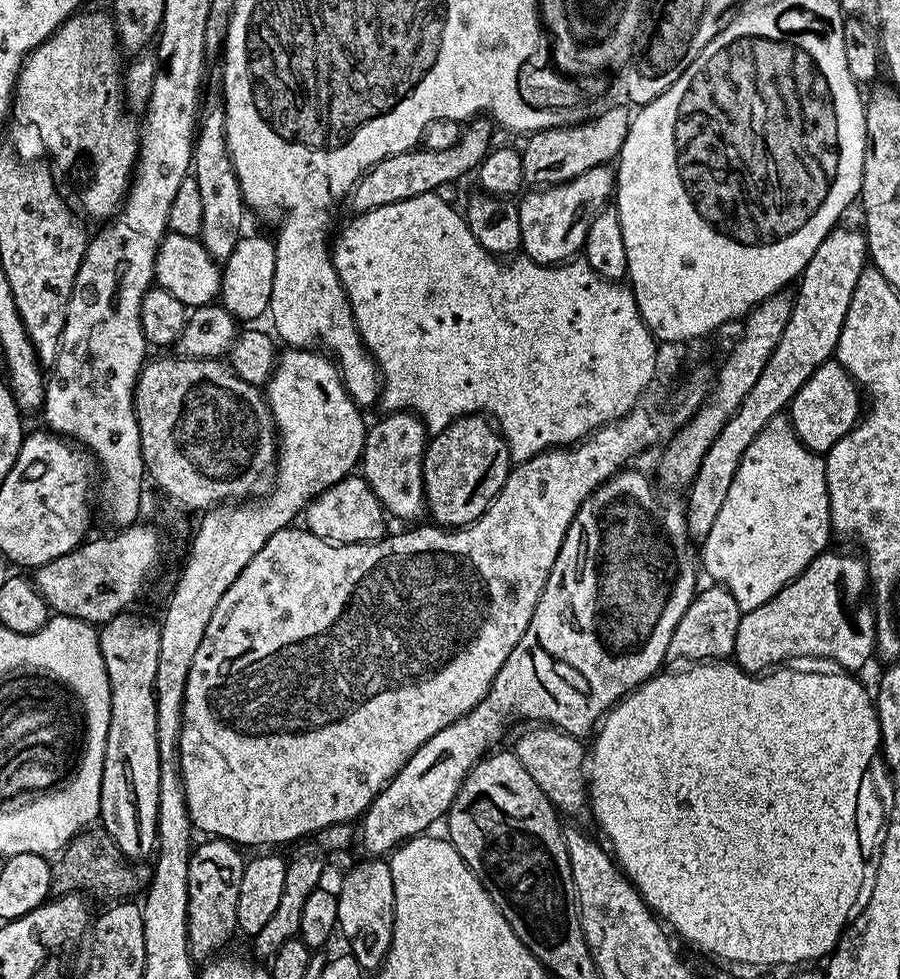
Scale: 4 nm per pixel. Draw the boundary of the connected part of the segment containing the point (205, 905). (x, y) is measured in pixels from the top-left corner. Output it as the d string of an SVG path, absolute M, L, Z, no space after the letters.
M208 838L205 841L193 847L188 860L188 948L196 962L213 959L232 932L237 931L238 886L242 886L246 863L245 857L240 857L241 849L231 840Z

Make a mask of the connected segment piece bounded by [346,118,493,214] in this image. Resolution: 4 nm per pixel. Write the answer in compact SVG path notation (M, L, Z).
M476 118L461 131L459 142L450 146L450 150L430 150L417 146L410 152L388 156L360 175L346 197L346 204L353 208L353 213L359 214L378 210L378 206L390 206L390 202L402 202L406 198L418 198L427 192L435 192L442 182L462 181L471 168L472 171L479 169L480 163L488 155L493 143L491 127L493 125L487 119Z

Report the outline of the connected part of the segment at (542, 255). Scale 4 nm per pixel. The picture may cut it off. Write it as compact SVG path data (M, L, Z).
M599 164L564 184L540 186L528 191L532 192L525 191L518 200L523 255L539 264L562 264L583 249L594 218L609 207L616 191L616 174L608 164Z

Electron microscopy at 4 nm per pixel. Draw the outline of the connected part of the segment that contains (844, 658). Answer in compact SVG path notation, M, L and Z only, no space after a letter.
M825 550L819 556L815 556L810 562L810 566L803 572L799 578L792 580L784 587L781 592L774 594L774 598L770 598L770 602L766 602L762 606L758 606L758 610L750 610L743 613L738 622L738 638L734 638L734 660L746 672L753 674L764 674L769 670L775 669L777 666L783 665L785 662L792 662L795 656L829 656L833 660L833 665L839 666L844 670L856 670L852 668L860 668L868 659L871 658L872 652L877 651L876 647L876 617L874 615L873 605L870 603L870 581L868 578L868 565L859 555L843 556L840 552L832 552L833 550Z

